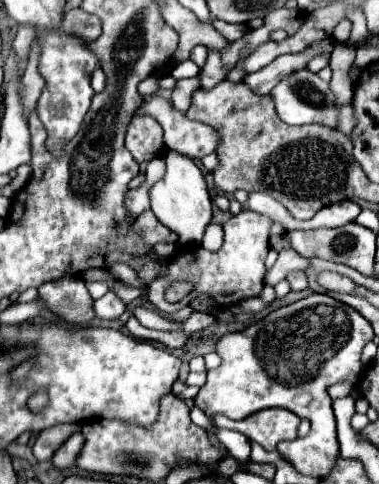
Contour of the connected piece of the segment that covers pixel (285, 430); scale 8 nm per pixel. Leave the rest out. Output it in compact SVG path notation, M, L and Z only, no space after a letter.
M266 408L238 421L216 415L213 422L218 428L242 432L252 442L258 442L260 446L268 446L268 450L274 450L278 442L296 438L300 418L284 408Z

